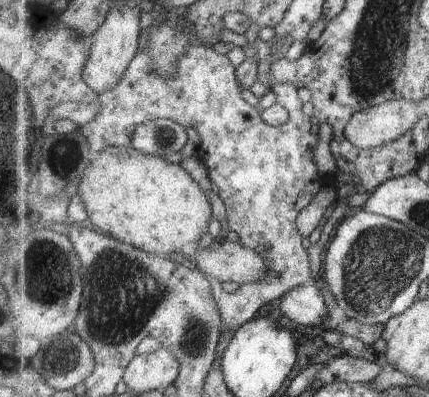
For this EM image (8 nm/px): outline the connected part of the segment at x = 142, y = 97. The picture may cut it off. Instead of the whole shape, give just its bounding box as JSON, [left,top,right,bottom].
[80,41,331,329]

